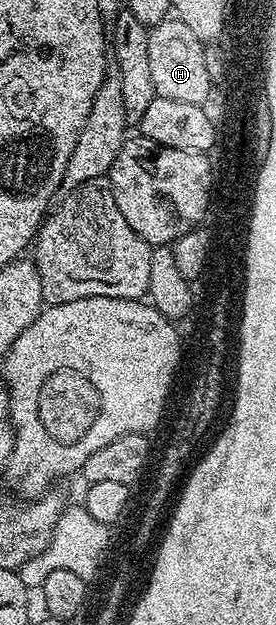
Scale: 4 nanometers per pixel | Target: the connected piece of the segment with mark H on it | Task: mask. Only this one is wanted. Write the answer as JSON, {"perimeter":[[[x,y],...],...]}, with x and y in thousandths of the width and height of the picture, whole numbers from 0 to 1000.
{"perimeter":[[[605,29],[540,46],[536,101],[551,110],[551,138],[562,154],[638,157],[652,163],[732,166],[754,150],[764,125],[743,102],[732,67],[670,35]]]}

